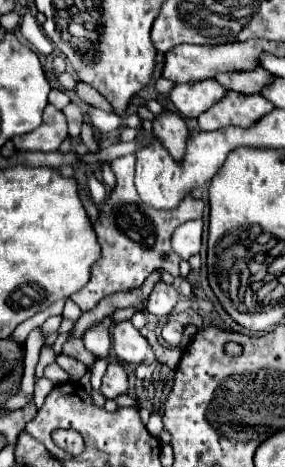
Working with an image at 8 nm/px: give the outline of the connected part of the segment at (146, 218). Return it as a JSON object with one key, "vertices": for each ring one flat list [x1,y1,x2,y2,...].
{"vertices":[[136,155,118,157,110,165,116,175,116,187,104,201,98,221,92,223,92,229,98,237,102,253,100,253,100,259,94,263,94,269,90,271,90,281,82,289,78,289,74,297,70,297,82,309,82,313,94,309,98,301,106,295,142,287,146,277,156,269,164,269,172,273,174,277,180,277,180,271,178,271,180,257,170,247,170,237,178,225,190,219,202,217,202,209,204,209,204,203,200,199,194,199,192,195,186,195,182,199,182,205,178,205,178,209,172,209,172,211,150,209,148,205,140,201,134,187]]}

